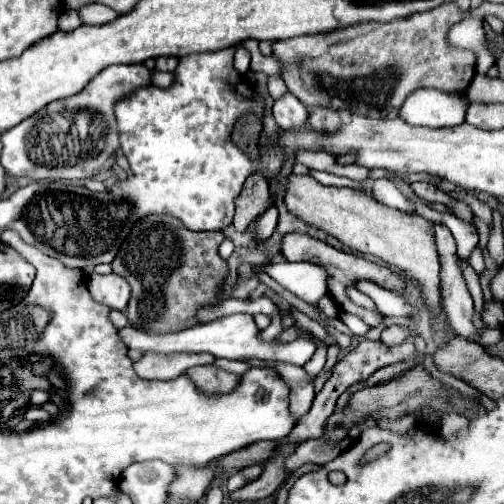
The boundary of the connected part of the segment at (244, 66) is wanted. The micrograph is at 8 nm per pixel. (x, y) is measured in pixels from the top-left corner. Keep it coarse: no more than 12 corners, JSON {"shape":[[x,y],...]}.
{"shape":[[236,48],[234,68],[246,74],[250,68],[250,52]]}

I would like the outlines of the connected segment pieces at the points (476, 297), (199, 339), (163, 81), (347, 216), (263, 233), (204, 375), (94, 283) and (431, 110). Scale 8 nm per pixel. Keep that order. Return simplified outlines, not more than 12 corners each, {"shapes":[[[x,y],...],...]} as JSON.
{"shapes":[[[456,258],[473,298],[476,312],[481,314],[484,297],[479,275],[468,262]],[[250,314],[176,334],[118,330],[130,350],[208,352],[304,366],[316,344],[262,342]],[[152,72],[152,86],[168,88],[174,76],[168,72]],[[292,176],[292,214],[420,282],[440,308],[430,220]],[[270,206],[256,224],[256,238],[270,238],[278,210]],[[194,366],[188,376],[204,392],[230,392],[234,374]],[[90,274],[92,298],[126,310],[130,286],[116,274]],[[414,90],[398,116],[412,126],[452,128],[468,100]]]}

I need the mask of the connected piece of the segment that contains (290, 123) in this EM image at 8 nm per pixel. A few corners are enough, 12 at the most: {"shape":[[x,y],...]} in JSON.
{"shape":[[292,94],[274,102],[284,130],[308,124],[308,108]]}

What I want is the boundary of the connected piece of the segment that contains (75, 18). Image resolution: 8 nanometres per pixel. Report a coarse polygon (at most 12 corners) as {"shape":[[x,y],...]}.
{"shape":[[74,10],[62,12],[58,28],[76,30],[82,20]]}

